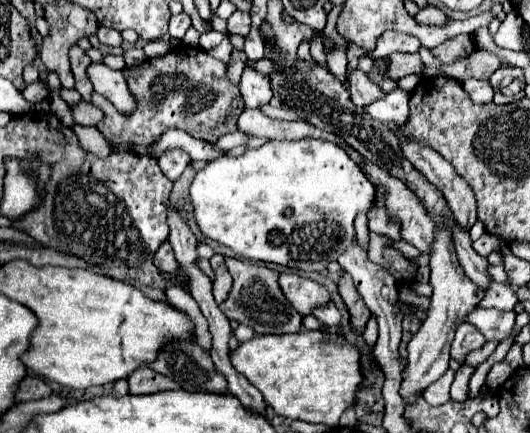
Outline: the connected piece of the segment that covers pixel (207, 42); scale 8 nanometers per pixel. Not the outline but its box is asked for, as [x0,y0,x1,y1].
[200,30,223,50]

